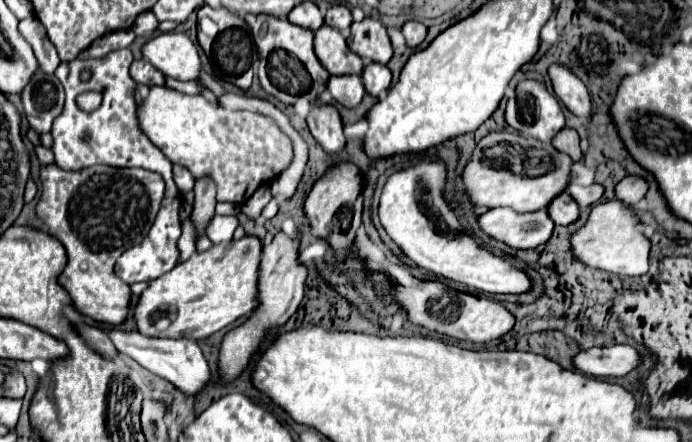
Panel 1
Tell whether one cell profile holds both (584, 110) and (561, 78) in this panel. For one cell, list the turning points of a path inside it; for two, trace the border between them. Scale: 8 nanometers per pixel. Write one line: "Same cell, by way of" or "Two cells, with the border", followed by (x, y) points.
Same cell, by way of (581, 108)

